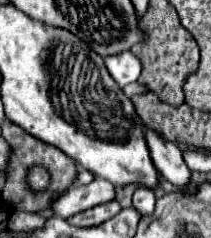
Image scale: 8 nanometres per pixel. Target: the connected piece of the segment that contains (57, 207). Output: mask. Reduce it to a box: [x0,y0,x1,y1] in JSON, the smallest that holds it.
[54,178,116,218]

